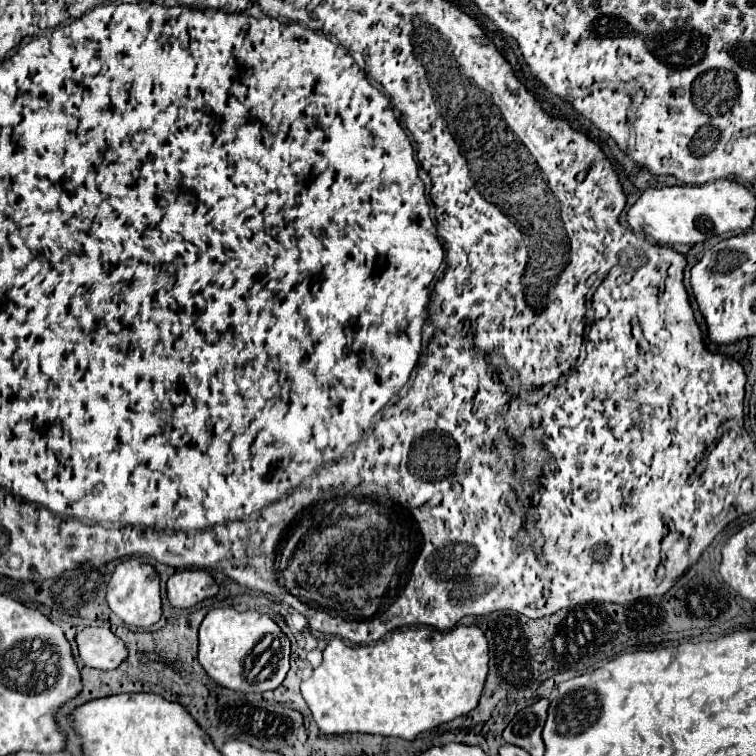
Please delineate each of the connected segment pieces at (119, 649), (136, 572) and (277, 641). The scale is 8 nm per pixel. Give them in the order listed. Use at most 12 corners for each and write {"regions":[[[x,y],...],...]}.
{"regions":[[[106,627],[76,635],[82,661],[112,671],[128,657],[124,641]],[[140,557],[120,561],[106,589],[128,625],[162,617],[160,577]],[[212,609],[198,661],[242,693],[276,689],[290,639],[258,611]]]}

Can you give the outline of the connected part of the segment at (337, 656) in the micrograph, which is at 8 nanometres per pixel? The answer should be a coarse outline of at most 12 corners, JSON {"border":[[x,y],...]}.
{"border":[[476,625],[332,637],[302,697],[322,733],[412,741],[470,713]]}

